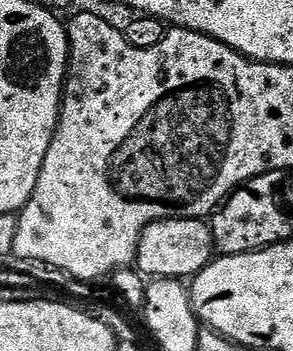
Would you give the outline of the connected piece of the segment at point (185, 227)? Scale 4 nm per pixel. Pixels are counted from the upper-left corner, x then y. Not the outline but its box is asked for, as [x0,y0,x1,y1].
[135,219,216,282]

